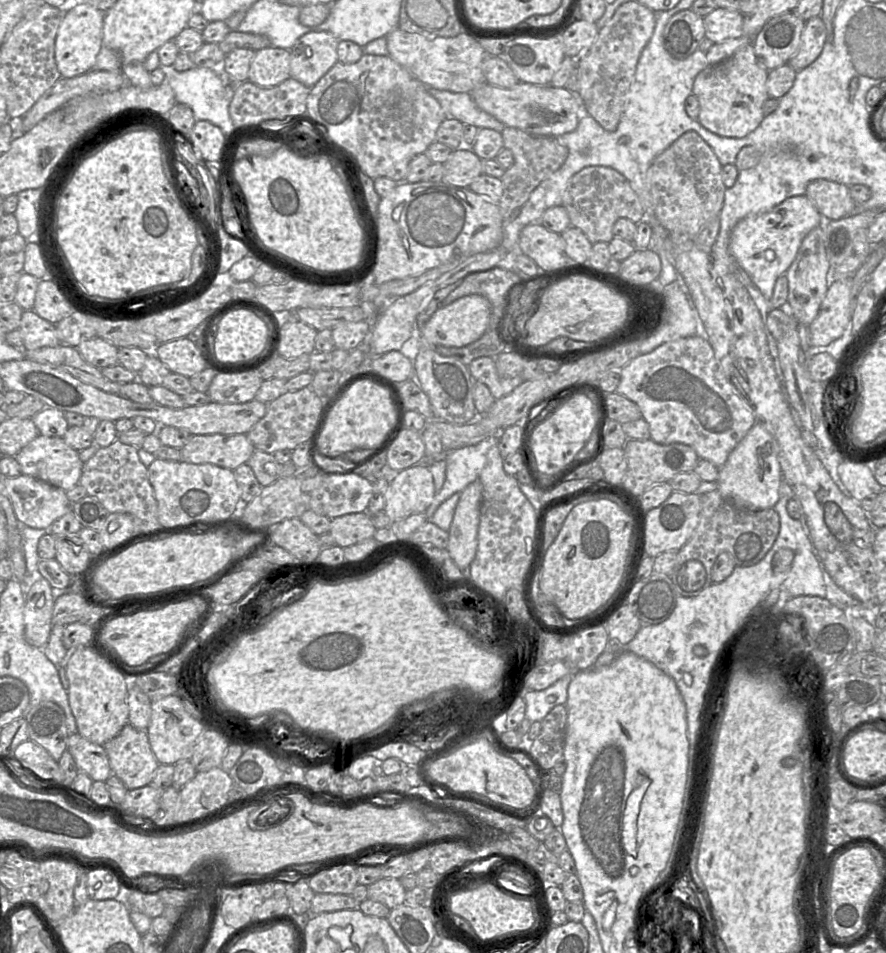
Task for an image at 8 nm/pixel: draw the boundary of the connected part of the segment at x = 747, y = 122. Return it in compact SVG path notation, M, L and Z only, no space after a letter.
M748 44L719 64L709 64L696 76L692 93L700 106L698 122L708 131L730 138L743 138L765 117L763 104L769 98L766 70L757 60L753 44Z

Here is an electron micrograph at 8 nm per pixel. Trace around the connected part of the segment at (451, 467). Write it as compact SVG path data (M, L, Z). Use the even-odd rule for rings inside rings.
M498 435L490 436L475 445L445 452L445 481L442 489L435 494L431 505L425 511L427 521L446 499L455 493L461 493L479 478L486 464L487 453L494 445L498 445Z

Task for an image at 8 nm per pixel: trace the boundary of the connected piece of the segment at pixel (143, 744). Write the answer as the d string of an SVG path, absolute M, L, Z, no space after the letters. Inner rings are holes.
M127 724L117 736L104 745L112 773L127 787L149 785L159 766L151 749L146 730Z

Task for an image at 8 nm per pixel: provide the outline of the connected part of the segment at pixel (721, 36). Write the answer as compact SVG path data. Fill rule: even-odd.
M716 8L703 18L705 36L713 43L742 35L744 15L727 8Z

